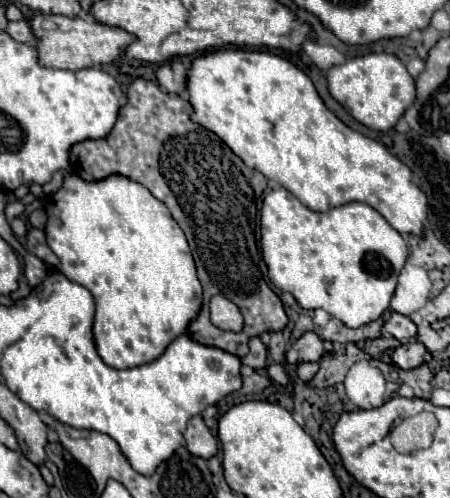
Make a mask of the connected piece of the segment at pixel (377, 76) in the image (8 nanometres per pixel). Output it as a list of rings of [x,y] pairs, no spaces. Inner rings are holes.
[[[386,52],[350,58],[346,64],[332,66],[328,70],[328,90],[360,124],[376,132],[394,128],[416,98],[414,78],[394,54]]]

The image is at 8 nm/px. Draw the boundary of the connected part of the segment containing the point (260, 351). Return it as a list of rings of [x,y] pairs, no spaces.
[[[250,338],[248,346],[250,346],[250,352],[242,358],[242,364],[254,370],[262,370],[266,366],[266,348],[262,346],[260,338]]]

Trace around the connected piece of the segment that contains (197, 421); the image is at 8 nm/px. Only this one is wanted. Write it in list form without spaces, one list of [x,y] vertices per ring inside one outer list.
[[[198,414],[188,422],[188,428],[184,432],[186,438],[186,448],[194,454],[194,456],[202,456],[202,458],[212,458],[218,452],[216,446],[216,438],[212,432],[208,430],[208,426],[204,424],[204,418]]]

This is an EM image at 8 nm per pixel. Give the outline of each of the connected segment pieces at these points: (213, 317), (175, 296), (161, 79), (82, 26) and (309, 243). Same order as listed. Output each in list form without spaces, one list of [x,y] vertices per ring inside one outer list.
[[[220,294],[212,297],[210,300],[210,320],[219,329],[225,331],[225,320],[227,329],[237,332],[237,321],[244,321],[239,308],[226,300],[225,296]]]
[[[66,176],[62,188],[52,194],[48,200],[46,200],[46,214],[48,214],[48,222],[46,222],[46,238],[48,238],[48,246],[52,248],[52,252],[60,258],[60,264],[62,264],[62,274],[70,280],[70,282],[76,282],[76,284],[82,284],[84,288],[88,288],[96,300],[96,320],[93,322],[93,336],[96,340],[96,350],[100,354],[100,358],[112,366],[112,368],[134,368],[134,366],[142,366],[142,364],[148,364],[152,360],[156,360],[164,350],[166,346],[180,334],[186,332],[190,320],[194,320],[194,316],[198,314],[200,310],[200,304],[202,304],[202,286],[200,286],[200,280],[196,276],[196,266],[194,266],[194,260],[190,256],[190,248],[188,248],[188,242],[186,242],[186,236],[184,232],[178,228],[176,220],[170,216],[168,208],[156,200],[148,188],[142,188],[142,184],[134,184],[134,180],[126,180],[124,176],[110,176],[106,180],[98,180],[98,182],[86,182],[82,180],[80,176]]]
[[[170,60],[164,62],[158,72],[158,84],[168,92],[168,94],[180,94],[186,90],[186,76],[188,76],[188,68],[180,62],[180,60]]]
[[[38,14],[30,20],[32,30],[40,38],[38,52],[40,52],[40,64],[48,68],[66,68],[66,70],[82,70],[94,64],[112,64],[116,62],[128,44],[136,40],[130,32],[114,26],[106,26],[92,20],[82,18],[66,18],[66,16],[44,16]]]
[[[286,188],[270,190],[264,196],[260,210],[260,234],[262,256],[272,284],[282,292],[290,292],[302,308],[322,308],[348,328],[360,328],[362,324],[378,320],[382,314],[386,314],[398,284],[398,274],[408,258],[404,238],[372,206],[350,202],[328,212],[312,212]]]

